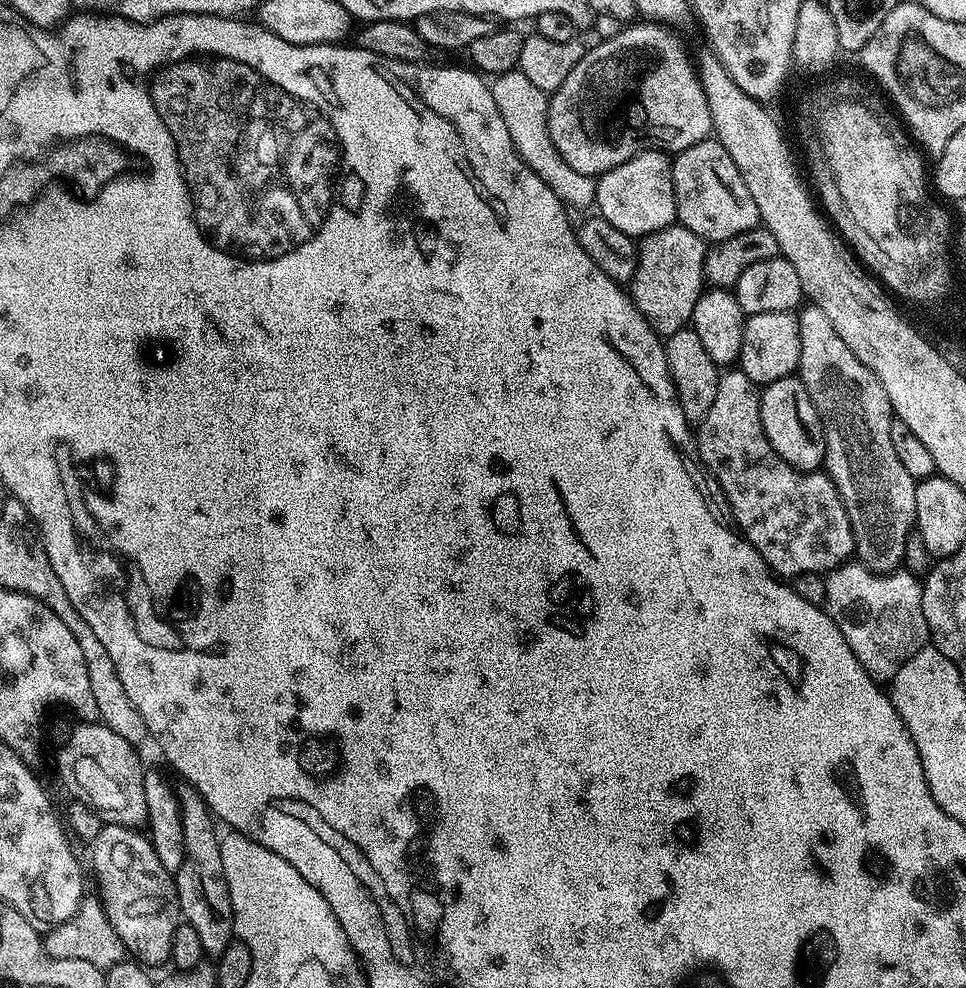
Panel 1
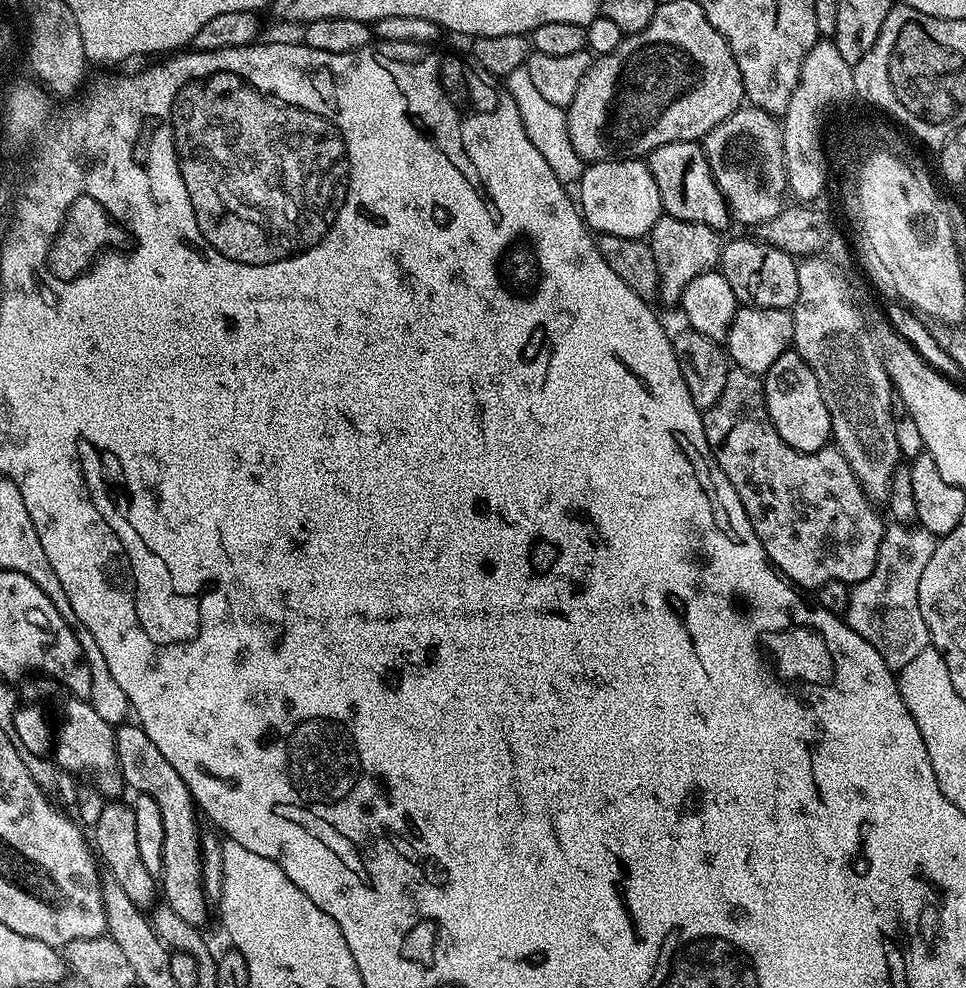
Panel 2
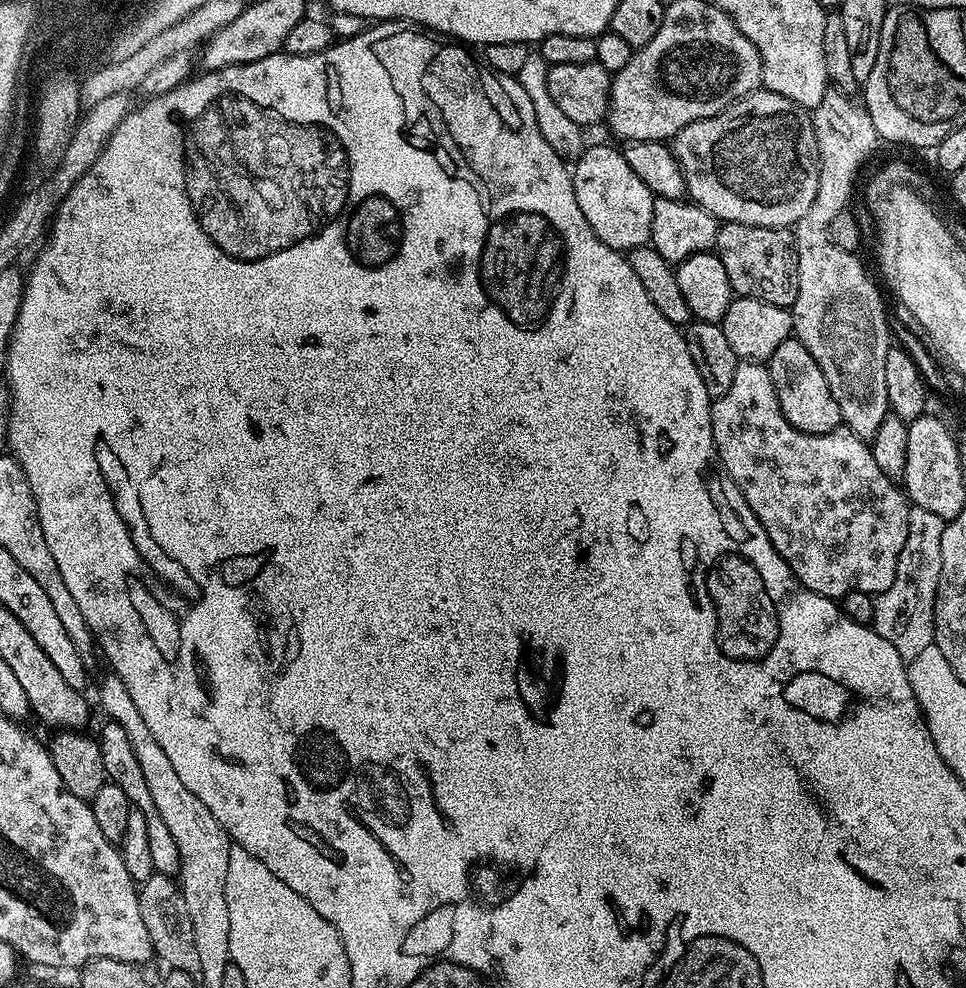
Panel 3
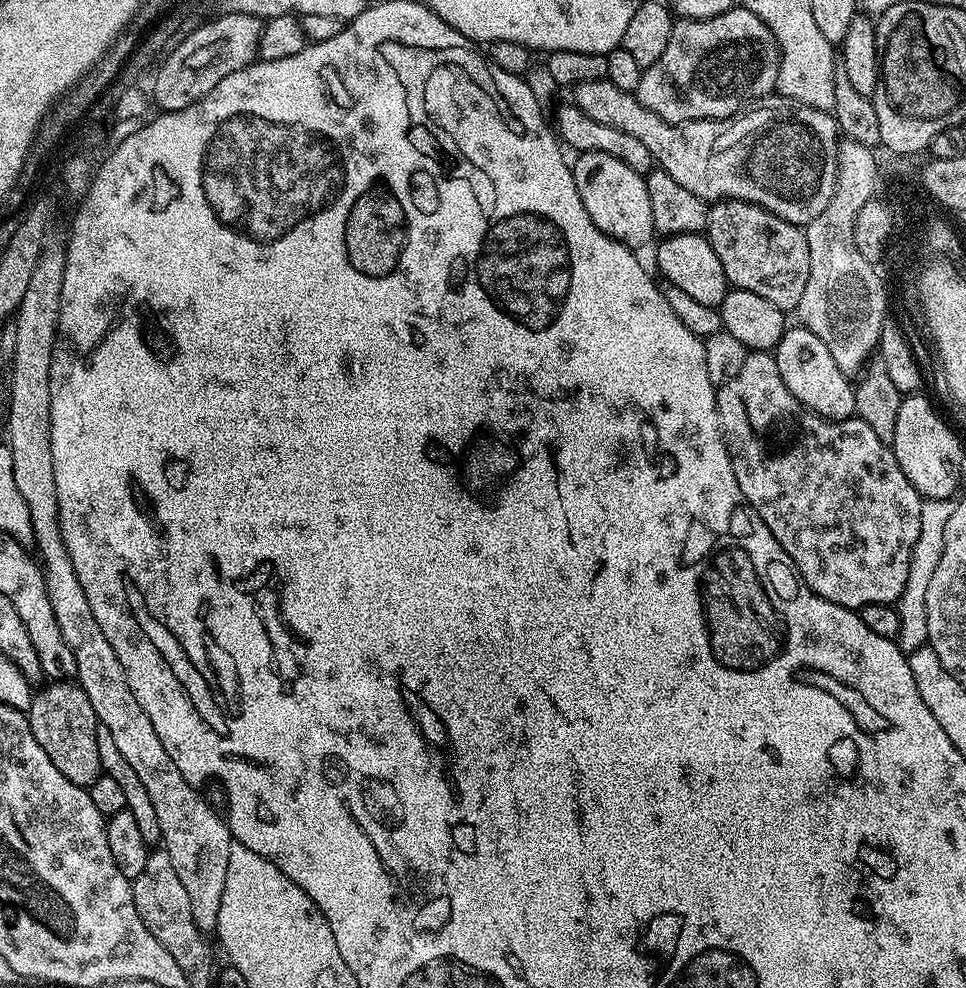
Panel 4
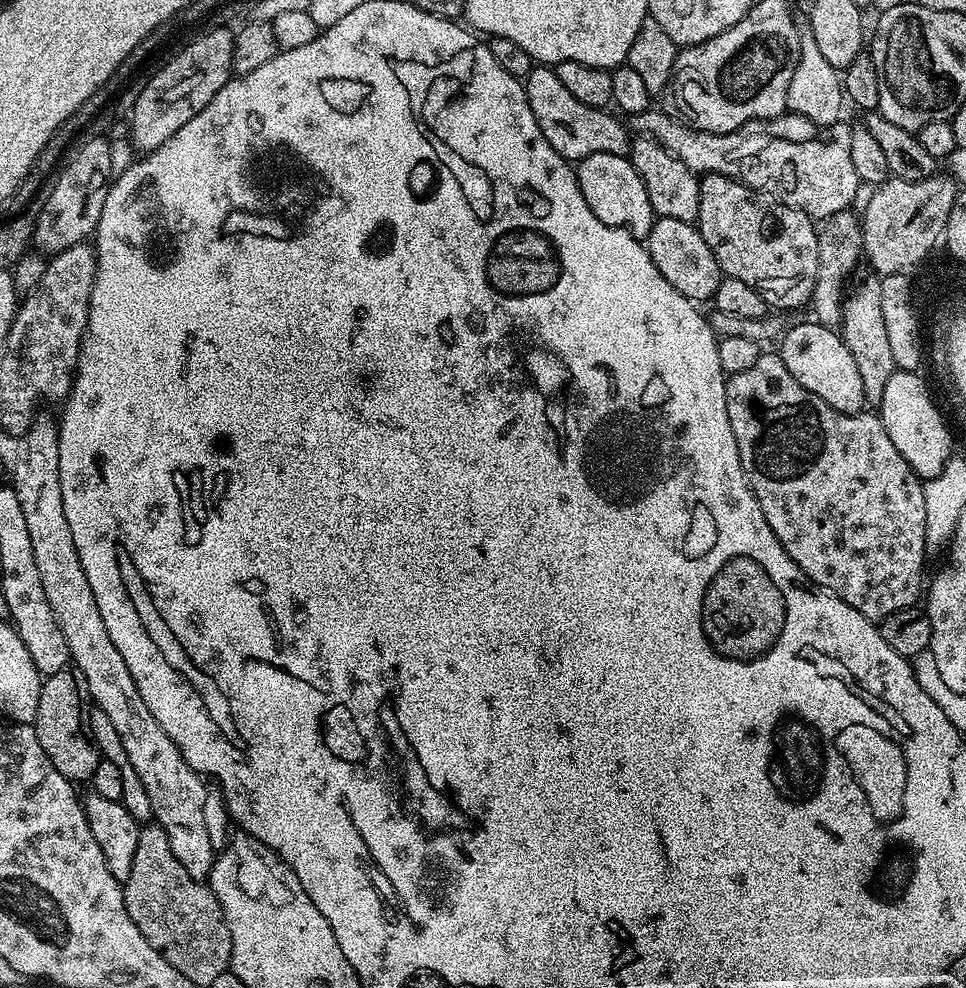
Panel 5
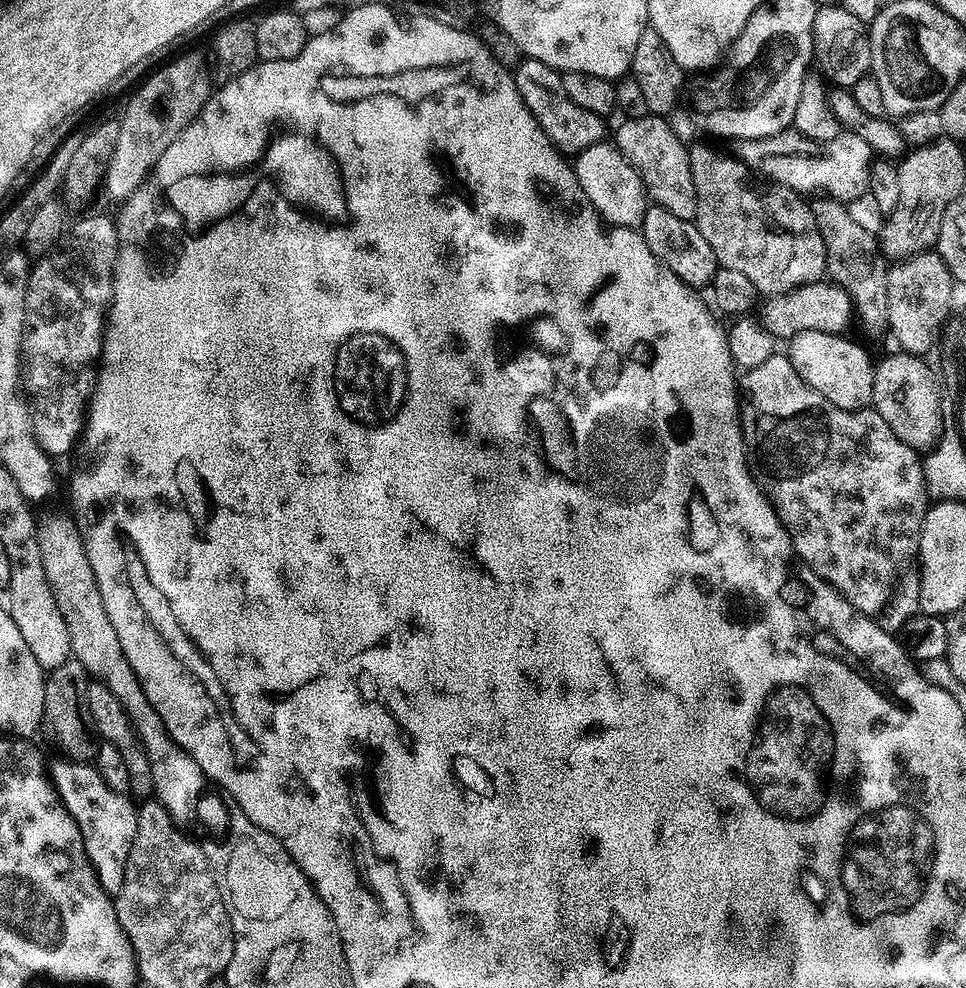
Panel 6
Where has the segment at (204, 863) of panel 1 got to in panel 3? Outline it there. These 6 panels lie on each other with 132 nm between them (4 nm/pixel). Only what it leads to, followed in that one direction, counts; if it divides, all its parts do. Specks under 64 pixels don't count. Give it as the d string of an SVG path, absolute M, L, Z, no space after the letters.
M104 722L98 733L100 749L102 750L102 766L104 775L111 783L116 784L122 790L126 790L126 798L134 808L142 810L146 818L146 834L150 834L150 855L154 861L157 873L161 876L175 877L180 870L180 855L178 845L170 834L166 821L162 814L158 814L158 806L154 806L154 797L146 786L146 777L142 774L142 766L138 764L138 758L134 754L134 746L130 744L130 738L126 736L126 730L115 722Z

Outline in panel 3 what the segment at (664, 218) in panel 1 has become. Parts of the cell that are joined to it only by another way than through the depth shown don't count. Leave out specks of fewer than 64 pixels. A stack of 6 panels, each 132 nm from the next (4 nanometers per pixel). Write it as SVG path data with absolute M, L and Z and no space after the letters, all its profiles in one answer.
M596 144L585 147L577 160L571 165L574 198L582 210L590 230L606 246L617 250L643 248L652 239L650 222L654 214L654 197L652 191L630 170L623 151L608 144Z

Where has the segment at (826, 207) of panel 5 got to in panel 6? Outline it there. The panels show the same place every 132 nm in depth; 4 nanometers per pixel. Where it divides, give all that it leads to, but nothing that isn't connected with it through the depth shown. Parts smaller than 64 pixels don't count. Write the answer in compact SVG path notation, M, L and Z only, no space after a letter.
M789 130L779 132L773 136L767 136L761 140L742 140L738 144L741 157L748 161L751 165L757 164L766 173L771 174L770 177L775 183L784 184L787 188L793 188L795 192L801 194L812 194L818 189L821 193L831 196L843 202L849 202L858 199L868 191L868 183L874 171L874 151L870 146L866 146L866 142L862 142L862 138L858 138L858 134L850 134L849 132L841 131L838 138L834 138L830 142L820 144L817 140L806 138L800 132Z

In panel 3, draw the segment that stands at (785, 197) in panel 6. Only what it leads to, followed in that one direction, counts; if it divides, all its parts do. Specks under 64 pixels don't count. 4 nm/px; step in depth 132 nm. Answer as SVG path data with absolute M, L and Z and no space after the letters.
M721 223L714 251L720 257L722 266L726 266L726 278L730 278L730 286L736 296L758 298L779 308L791 309L792 303L798 298L798 254L789 229Z

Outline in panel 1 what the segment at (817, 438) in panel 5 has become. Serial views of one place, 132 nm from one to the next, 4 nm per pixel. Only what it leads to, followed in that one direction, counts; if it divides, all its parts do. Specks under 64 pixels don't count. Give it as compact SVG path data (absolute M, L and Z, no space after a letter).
M721 371L714 406L710 406L710 414L706 414L695 433L700 463L722 493L722 499L728 505L731 519L740 535L752 543L754 550L777 577L795 578L811 572L827 574L849 563L856 551L856 539L846 506L827 472L800 472L786 463L774 446L770 446L770 438L766 438L766 430L762 426L760 394L761 389L750 378L746 378L744 372Z

